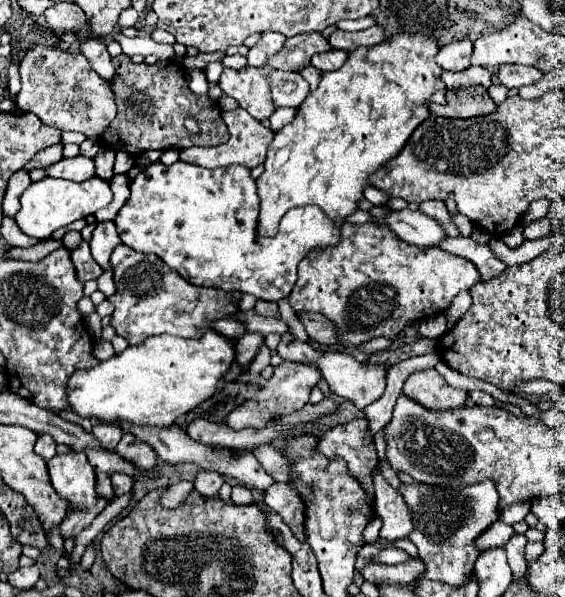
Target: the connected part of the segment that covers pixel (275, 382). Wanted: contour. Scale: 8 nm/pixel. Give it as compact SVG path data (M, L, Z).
M283 361L275 367L275 373L269 381L263 383L261 393L255 399L279 399L279 407L285 411L301 409L309 401L311 387L317 385L321 373L311 363L293 363Z

